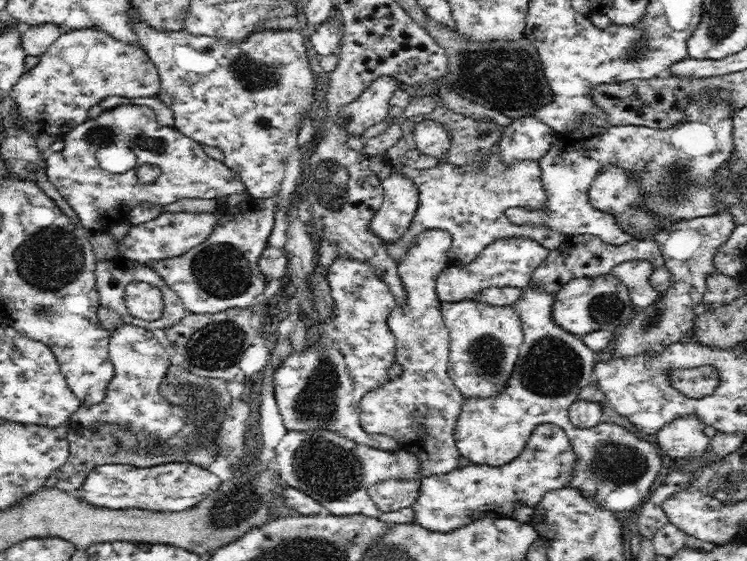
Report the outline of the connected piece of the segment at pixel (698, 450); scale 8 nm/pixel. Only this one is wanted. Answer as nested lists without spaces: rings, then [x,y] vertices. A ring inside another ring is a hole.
[[[678,417],[656,433],[657,442],[676,462],[694,462],[700,459],[710,446],[711,438],[704,433],[706,425],[698,417]]]

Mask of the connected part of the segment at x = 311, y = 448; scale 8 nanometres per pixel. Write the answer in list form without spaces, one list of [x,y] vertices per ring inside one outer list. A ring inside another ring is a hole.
[[[287,430],[275,448],[278,476],[285,486],[301,490],[318,501],[330,513],[338,517],[362,515],[378,518],[386,524],[410,525],[415,522],[411,507],[384,513],[376,506],[369,495],[369,487],[376,482],[395,478],[396,480],[418,478],[420,459],[405,450],[397,453],[378,450],[372,446],[354,442],[333,430]]]

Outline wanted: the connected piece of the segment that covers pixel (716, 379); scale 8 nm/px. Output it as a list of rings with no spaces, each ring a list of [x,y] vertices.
[[[716,367],[672,369],[667,372],[667,375],[671,385],[690,398],[710,396],[720,384],[720,375],[718,375]]]

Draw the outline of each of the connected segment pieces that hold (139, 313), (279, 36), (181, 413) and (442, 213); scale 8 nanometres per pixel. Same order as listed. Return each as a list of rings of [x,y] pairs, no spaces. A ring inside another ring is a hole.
[[[131,282],[124,291],[124,302],[131,317],[155,321],[164,314],[163,292],[156,285]]]
[[[130,9],[129,17],[133,22],[134,33],[136,33],[136,39],[138,39],[138,47],[146,52],[146,55],[151,59],[151,62],[155,65],[159,78],[161,81],[161,87],[159,90],[159,98],[168,106],[174,114],[174,127],[186,137],[192,138],[200,145],[205,144],[208,146],[218,147],[224,153],[224,164],[232,170],[242,180],[242,183],[246,187],[247,194],[254,199],[256,198],[274,198],[275,194],[281,189],[281,184],[284,177],[284,172],[287,169],[287,161],[290,152],[294,152],[296,148],[301,148],[298,145],[298,138],[300,134],[300,122],[302,118],[308,114],[311,108],[314,106],[314,88],[317,81],[321,78],[321,74],[317,68],[311,65],[308,54],[306,54],[306,44],[304,44],[304,34],[302,30],[275,30],[266,29],[258,33],[252,34],[250,37],[239,40],[236,43],[226,43],[222,40],[210,36],[192,35],[186,32],[184,29],[179,31],[162,31],[152,28],[147,22],[144,22],[139,17],[138,9]]]
[[[126,324],[115,328],[110,332],[109,338],[109,359],[114,365],[114,378],[110,381],[106,389],[106,396],[102,402],[90,406],[80,405],[71,416],[72,424],[79,423],[82,426],[90,427],[98,422],[106,424],[119,424],[128,430],[133,430],[136,434],[140,432],[146,436],[153,436],[160,442],[170,440],[174,434],[178,434],[183,427],[186,427],[186,412],[184,407],[174,406],[159,393],[159,386],[166,376],[168,367],[171,365],[169,354],[162,346],[162,343],[155,337],[153,331],[136,324]]]
[[[499,145],[490,150],[478,150],[472,164],[456,167],[448,161],[440,162],[438,167],[417,170],[402,166],[393,168],[394,174],[402,174],[410,178],[418,188],[418,208],[404,236],[398,242],[386,242],[388,254],[396,262],[404,260],[410,243],[428,229],[442,229],[450,233],[452,246],[447,252],[448,267],[463,267],[469,265],[494,240],[508,236],[524,236],[535,239],[538,244],[554,250],[567,238],[567,234],[554,232],[549,226],[534,226],[533,224],[518,224],[506,216],[506,210],[514,207],[534,209],[545,213],[547,201],[542,171],[537,160],[518,160],[511,166],[499,158]]]

